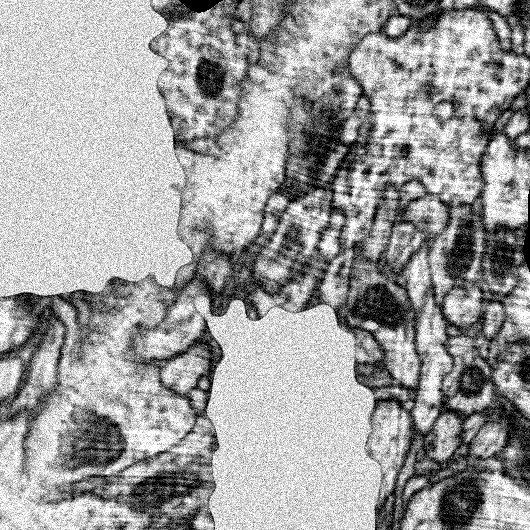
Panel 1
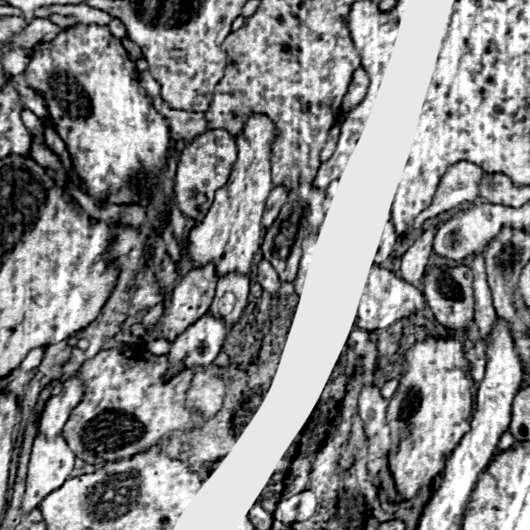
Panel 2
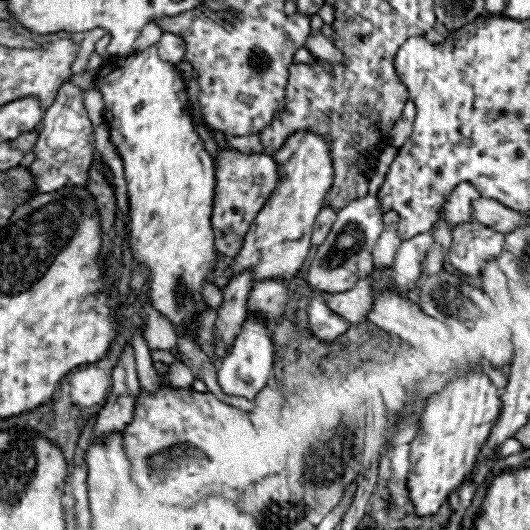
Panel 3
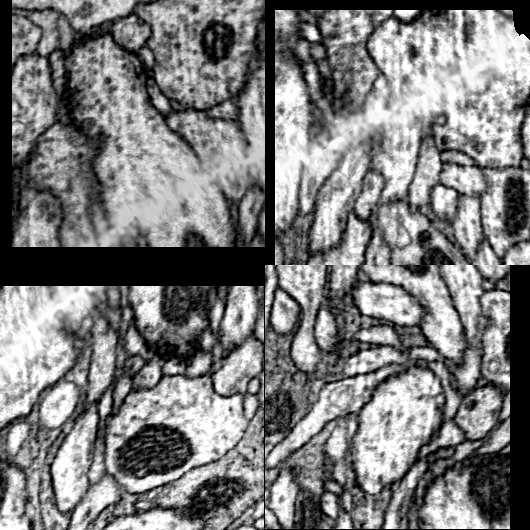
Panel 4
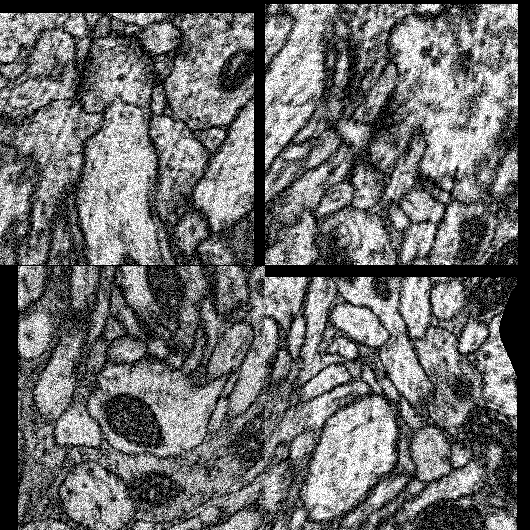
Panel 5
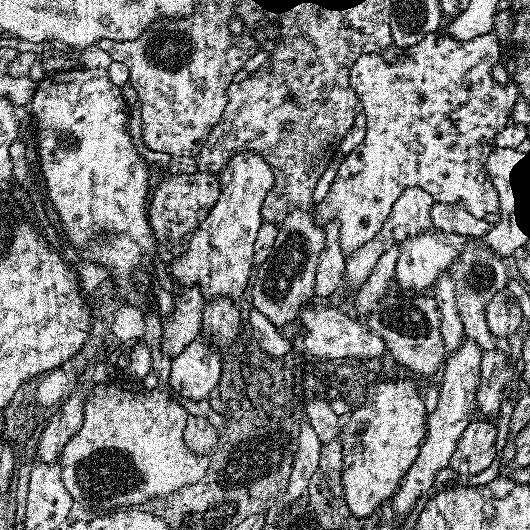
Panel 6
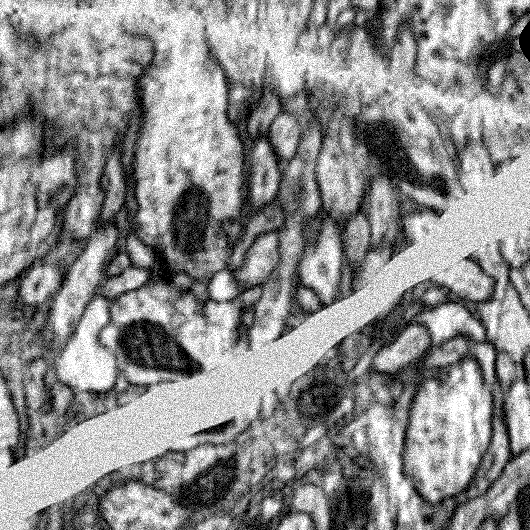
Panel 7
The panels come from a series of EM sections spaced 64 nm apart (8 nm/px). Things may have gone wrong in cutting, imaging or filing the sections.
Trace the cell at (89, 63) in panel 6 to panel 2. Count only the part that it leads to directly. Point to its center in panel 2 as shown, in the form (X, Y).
(85, 15)

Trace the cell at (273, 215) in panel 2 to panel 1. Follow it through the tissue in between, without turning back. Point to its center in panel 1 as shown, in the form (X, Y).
(276, 207)

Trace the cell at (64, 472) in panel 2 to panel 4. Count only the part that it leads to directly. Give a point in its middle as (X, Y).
(71, 467)

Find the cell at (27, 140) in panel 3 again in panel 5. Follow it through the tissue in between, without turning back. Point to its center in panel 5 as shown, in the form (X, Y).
(12, 71)

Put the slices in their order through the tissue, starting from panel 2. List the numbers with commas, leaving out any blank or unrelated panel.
2, 6, 3, 1, 4, 5, 7

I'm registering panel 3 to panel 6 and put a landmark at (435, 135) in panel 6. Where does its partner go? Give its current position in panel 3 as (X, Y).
(485, 128)

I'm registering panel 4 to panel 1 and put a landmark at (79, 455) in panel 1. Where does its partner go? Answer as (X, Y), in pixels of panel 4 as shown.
(148, 463)

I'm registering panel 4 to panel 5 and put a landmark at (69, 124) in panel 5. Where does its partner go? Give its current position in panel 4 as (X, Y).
(72, 147)

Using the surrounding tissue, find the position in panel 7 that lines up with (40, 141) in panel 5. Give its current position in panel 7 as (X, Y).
(74, 85)

